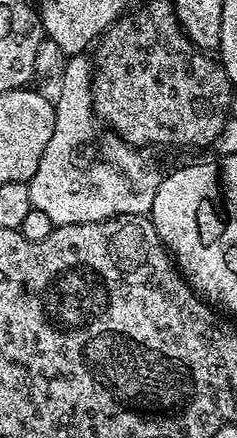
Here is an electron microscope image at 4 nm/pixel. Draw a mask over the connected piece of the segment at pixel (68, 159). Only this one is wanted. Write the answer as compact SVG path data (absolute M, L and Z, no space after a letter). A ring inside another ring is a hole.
M84 56L69 57L64 63L64 75L60 78L60 95L55 95L56 119L54 132L50 132L50 140L46 144L46 152L42 152L42 160L38 163L38 172L27 183L30 188L32 208L38 212L46 212L50 216L53 227L70 224L86 224L87 222L104 222L107 218L117 218L120 214L151 215L154 196L160 187L162 171L148 163L143 149L124 142L111 130L105 128L96 113L92 111L92 68Z

